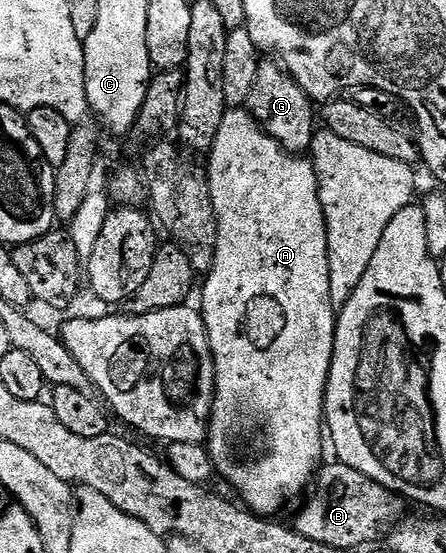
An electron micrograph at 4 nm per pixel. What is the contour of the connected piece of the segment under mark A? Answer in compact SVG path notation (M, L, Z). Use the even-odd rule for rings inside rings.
M244 107L226 111L223 122L219 126L219 134L215 134L213 147L207 153L207 159L209 159L207 171L211 202L215 206L217 215L217 249L213 266L204 277L205 289L201 292L201 304L199 303L201 317L205 320L205 329L209 332L209 345L213 351L213 365L217 375L211 415L207 423L207 449L216 475L221 475L241 495L240 503L248 511L262 518L273 518L278 515L276 512L288 500L295 499L301 491L304 493L310 487L322 463L321 436L323 440L325 387L329 381L335 331L335 309L331 302L331 274L329 273L325 215L319 198L319 186L312 159L301 154L287 152L283 146L279 146L279 142L275 142L275 138L267 135L257 123L257 119Z

